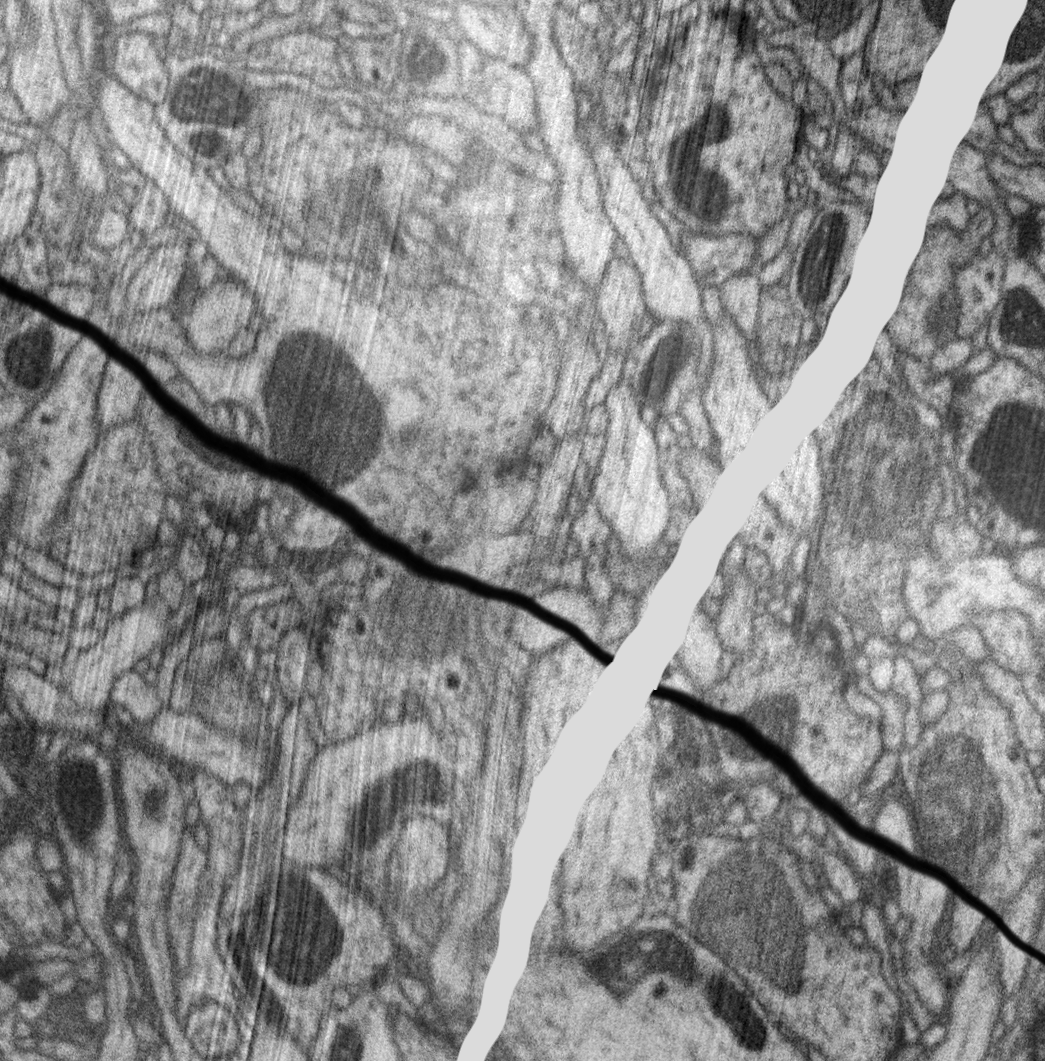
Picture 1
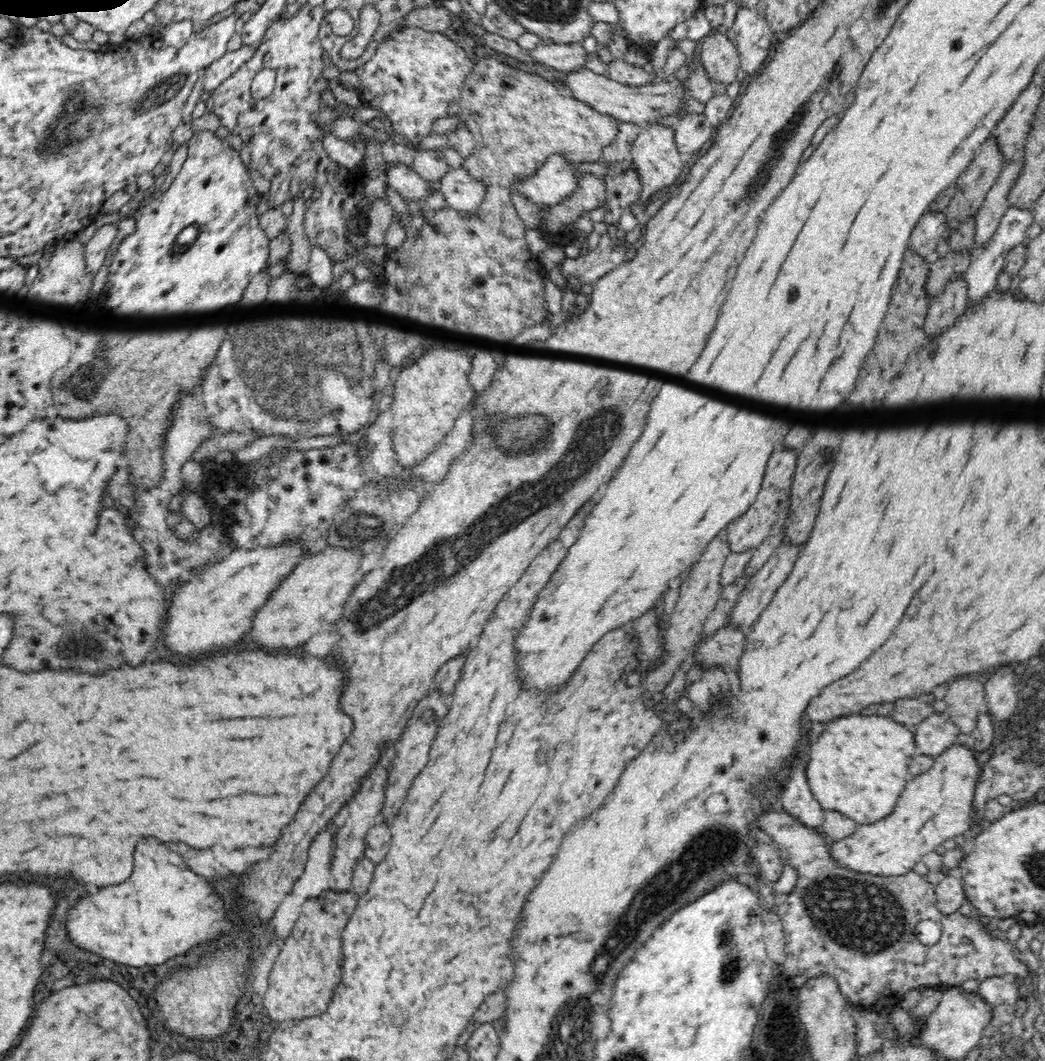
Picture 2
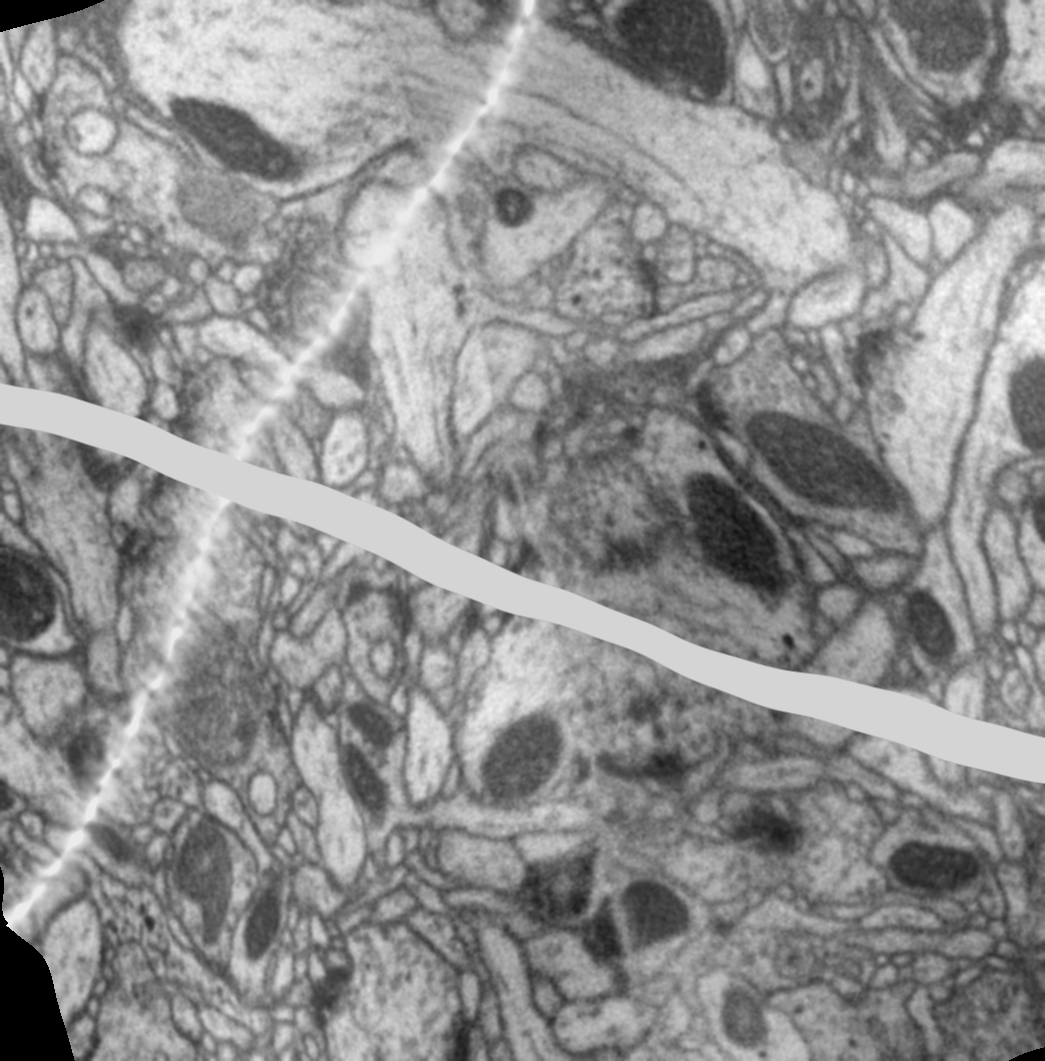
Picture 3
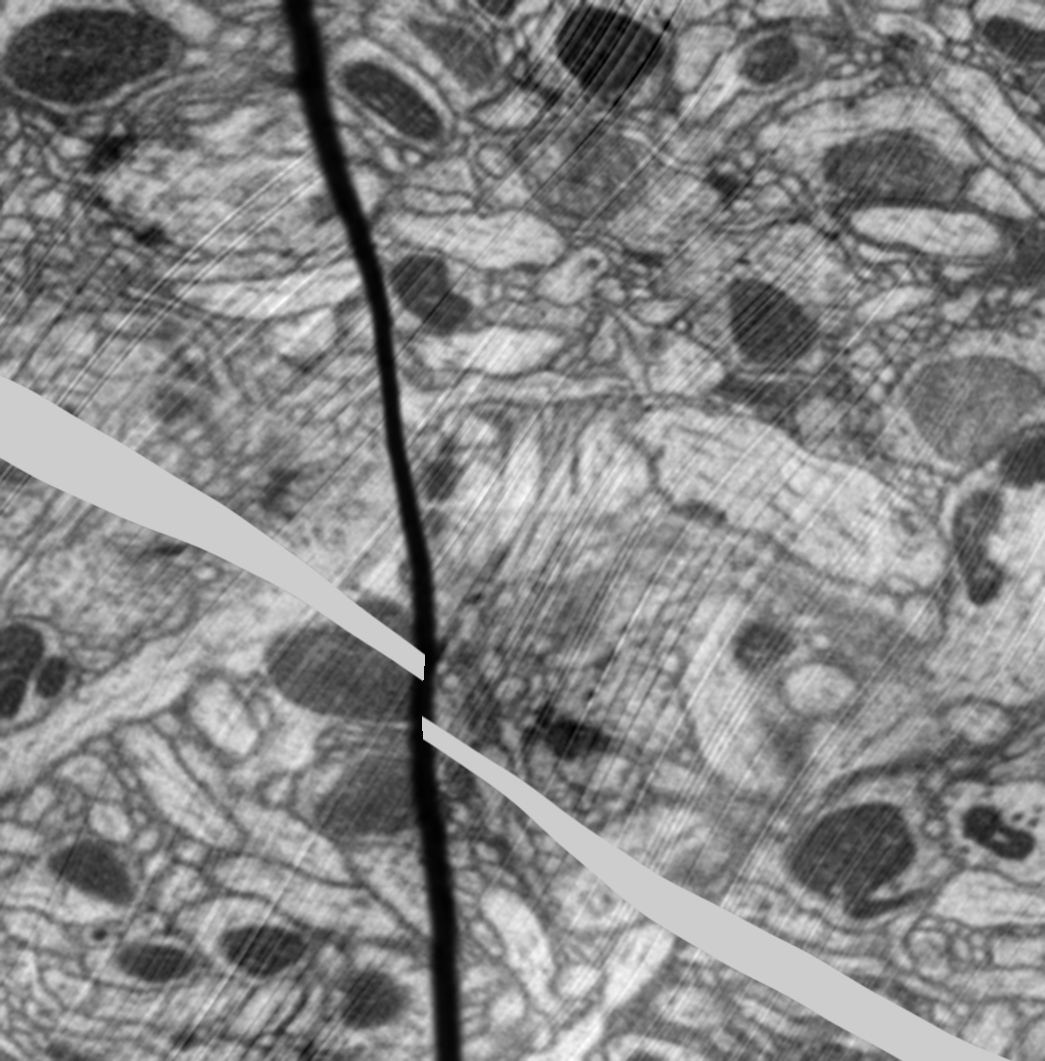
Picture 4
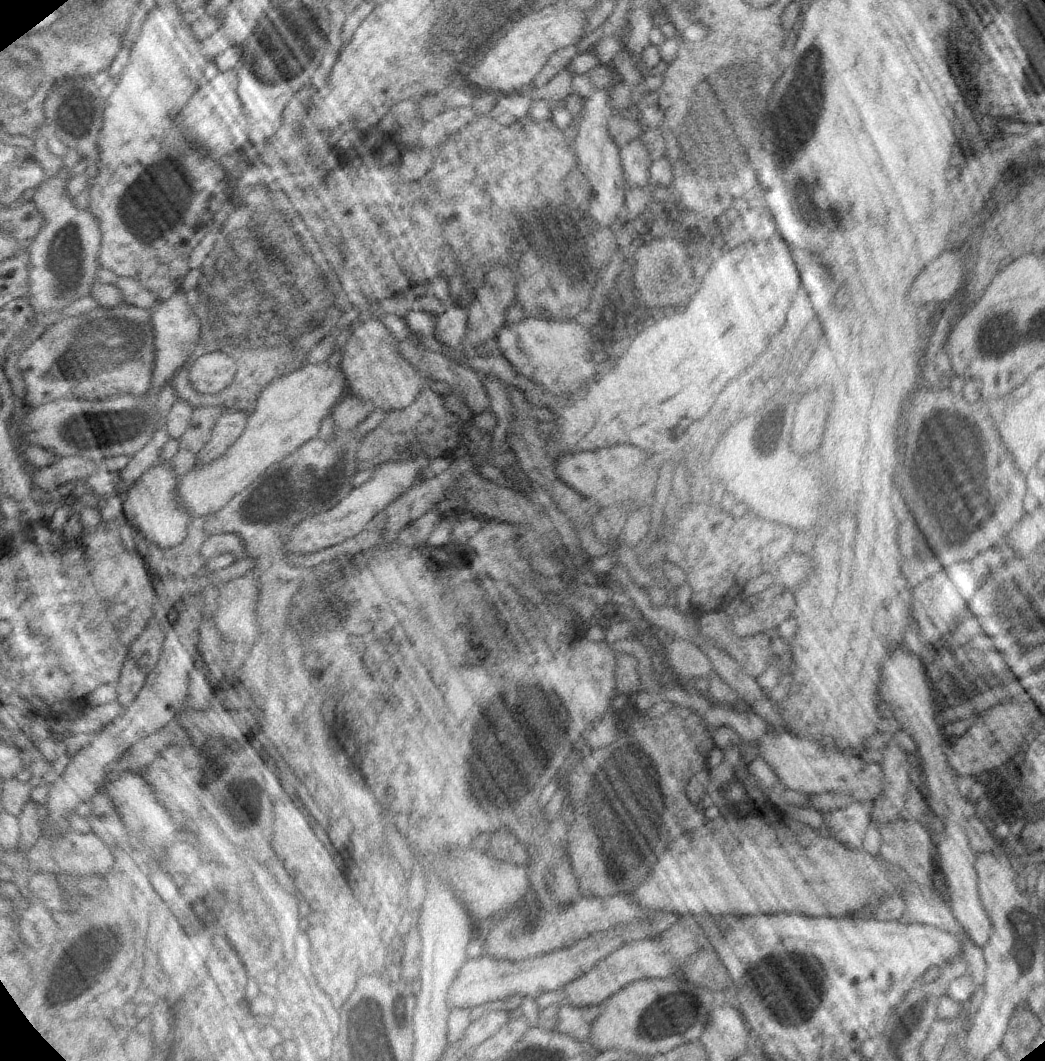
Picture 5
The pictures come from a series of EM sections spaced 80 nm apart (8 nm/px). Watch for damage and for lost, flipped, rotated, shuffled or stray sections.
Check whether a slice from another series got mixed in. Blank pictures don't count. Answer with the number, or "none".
2

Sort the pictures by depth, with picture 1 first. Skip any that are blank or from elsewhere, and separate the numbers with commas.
1, 4, 5, 3

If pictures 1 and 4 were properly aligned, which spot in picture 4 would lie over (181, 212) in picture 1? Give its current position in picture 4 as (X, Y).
(109, 738)

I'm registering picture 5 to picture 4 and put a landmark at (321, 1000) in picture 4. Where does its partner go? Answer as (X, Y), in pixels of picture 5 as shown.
(755, 1018)

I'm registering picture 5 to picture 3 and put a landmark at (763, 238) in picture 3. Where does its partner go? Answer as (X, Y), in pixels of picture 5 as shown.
(812, 678)

